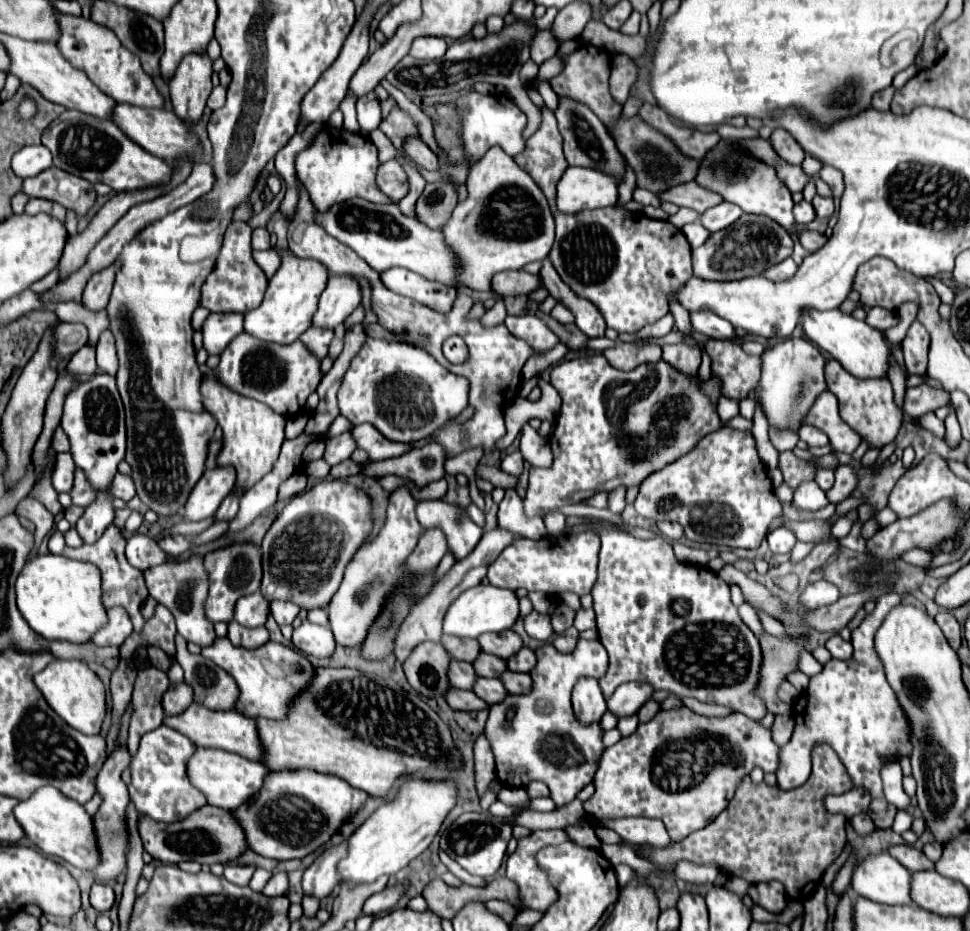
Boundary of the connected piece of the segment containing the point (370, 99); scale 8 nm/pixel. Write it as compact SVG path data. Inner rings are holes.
M368 93L364 97L358 99L358 123L360 129L364 133L370 133L378 127L378 123L382 121L382 113L380 113L380 101L374 93Z

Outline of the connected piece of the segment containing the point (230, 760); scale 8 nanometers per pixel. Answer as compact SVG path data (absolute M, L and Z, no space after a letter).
M196 749L192 761L188 761L188 777L196 789L200 789L208 803L214 807L222 807L228 811L238 809L242 803L248 803L264 785L266 775L272 773L266 765L256 761L248 761L246 757L238 757L236 753L224 753L222 749Z

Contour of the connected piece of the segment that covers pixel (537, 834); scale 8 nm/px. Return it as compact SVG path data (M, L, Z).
M546 829L546 831L532 831L528 837L518 841L516 851L506 861L506 877L518 885L518 899L520 899L518 911L526 911L526 909L544 911L544 909L548 909L546 905L556 899L556 891L552 889L552 885L548 885L548 879L544 877L544 873L540 873L534 855L536 855L536 849L540 849L544 845L566 841L566 839L568 839L568 835L562 829Z

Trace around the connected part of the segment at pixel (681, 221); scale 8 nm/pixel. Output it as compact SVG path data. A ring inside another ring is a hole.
M680 209L678 213L676 213L676 219L668 219L674 227L678 227L678 229L682 229L686 223L694 223L696 219L698 219L700 215L696 213L696 211L692 211L692 209Z

